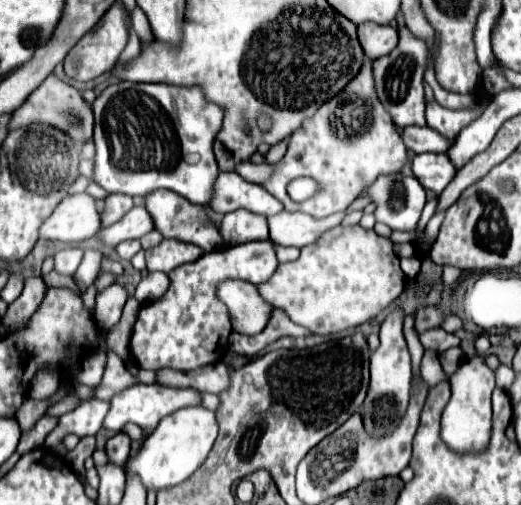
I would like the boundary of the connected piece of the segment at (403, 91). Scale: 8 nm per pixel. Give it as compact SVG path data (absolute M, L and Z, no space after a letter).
M399 28L399 44L395 50L373 62L373 78L377 98L383 108L393 118L395 126L425 126L425 92L423 92L423 72L425 72L425 44L419 38L411 38L407 28Z

